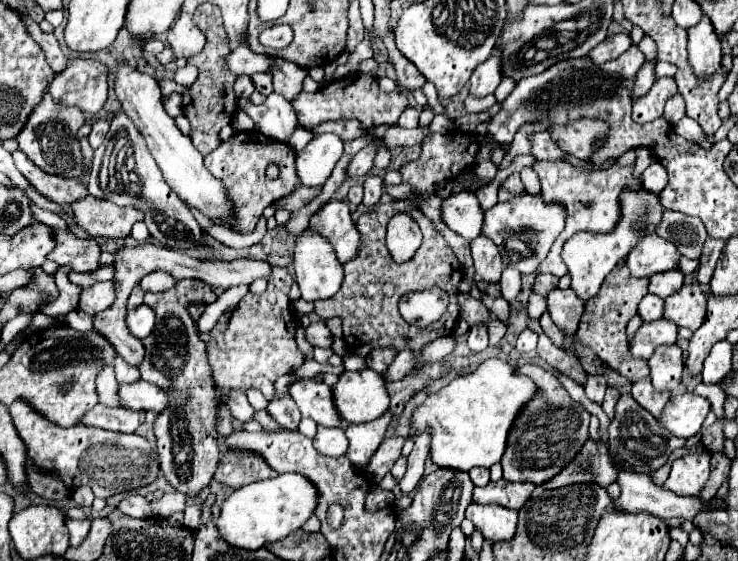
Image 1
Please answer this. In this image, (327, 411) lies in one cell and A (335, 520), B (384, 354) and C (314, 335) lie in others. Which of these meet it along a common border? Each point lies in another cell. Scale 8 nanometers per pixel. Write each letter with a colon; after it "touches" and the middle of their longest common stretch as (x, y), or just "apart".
A: apart
B: apart
C: apart

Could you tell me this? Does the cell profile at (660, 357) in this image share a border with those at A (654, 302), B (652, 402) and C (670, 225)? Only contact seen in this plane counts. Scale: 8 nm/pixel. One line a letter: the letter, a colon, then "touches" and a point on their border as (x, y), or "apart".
A: apart
B: touches (655, 388)
C: apart

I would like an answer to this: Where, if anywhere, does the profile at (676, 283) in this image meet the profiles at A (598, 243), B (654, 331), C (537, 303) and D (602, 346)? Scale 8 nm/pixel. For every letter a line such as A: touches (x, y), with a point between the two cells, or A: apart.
A: apart
B: apart
C: apart
D: touches (648, 285)

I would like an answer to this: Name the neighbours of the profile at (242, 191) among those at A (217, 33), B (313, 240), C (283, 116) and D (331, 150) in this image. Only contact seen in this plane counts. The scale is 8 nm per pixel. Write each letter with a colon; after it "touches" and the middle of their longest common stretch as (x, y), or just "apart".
A: touches (212, 150)
B: apart
C: touches (270, 136)
D: touches (295, 168)

